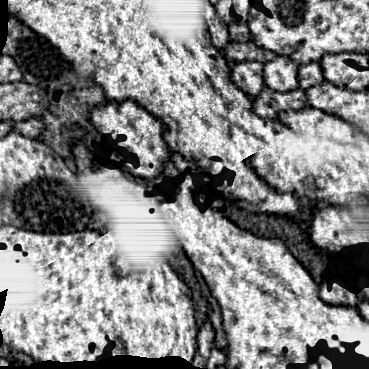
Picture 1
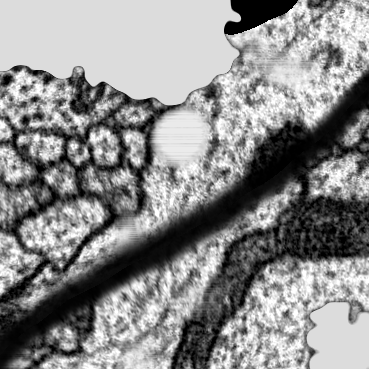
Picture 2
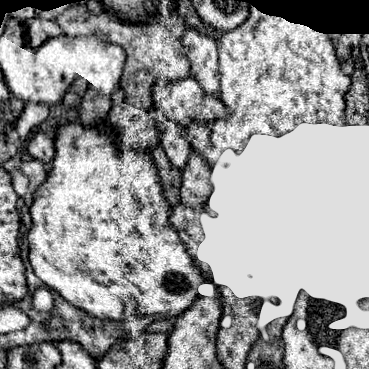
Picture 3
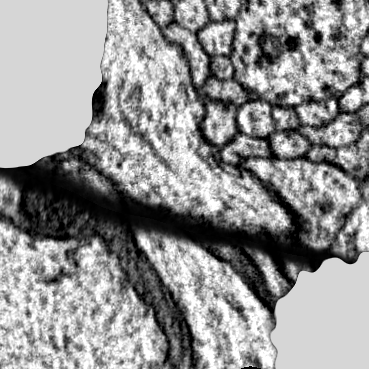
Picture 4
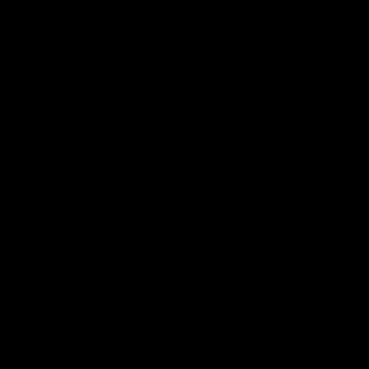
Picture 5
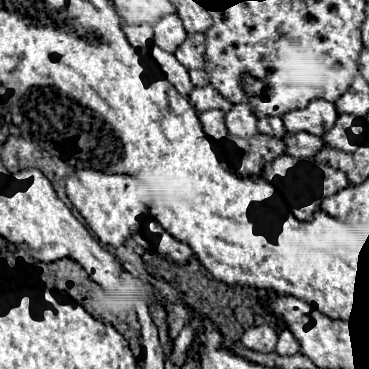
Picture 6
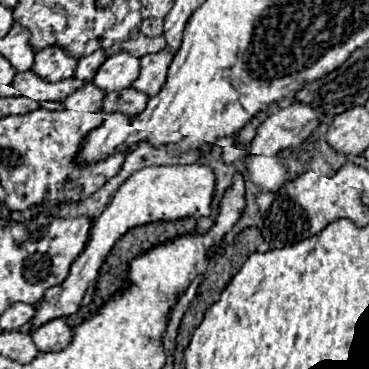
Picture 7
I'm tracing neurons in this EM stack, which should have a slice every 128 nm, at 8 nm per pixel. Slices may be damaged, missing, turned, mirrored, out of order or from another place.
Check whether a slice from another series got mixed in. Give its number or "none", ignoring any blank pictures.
3

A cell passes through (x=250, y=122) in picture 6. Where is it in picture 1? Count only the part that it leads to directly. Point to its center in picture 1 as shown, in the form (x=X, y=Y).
(x=280, y=73)

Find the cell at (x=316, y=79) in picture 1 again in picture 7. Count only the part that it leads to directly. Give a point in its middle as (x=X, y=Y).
(x=86, y=66)

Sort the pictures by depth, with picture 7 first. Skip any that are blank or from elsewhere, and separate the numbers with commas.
7, 4, 1, 2, 6

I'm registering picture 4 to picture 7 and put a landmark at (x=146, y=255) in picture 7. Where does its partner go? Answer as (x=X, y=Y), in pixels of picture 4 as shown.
(x=206, y=260)

